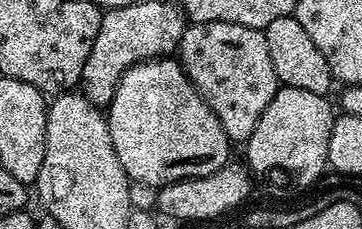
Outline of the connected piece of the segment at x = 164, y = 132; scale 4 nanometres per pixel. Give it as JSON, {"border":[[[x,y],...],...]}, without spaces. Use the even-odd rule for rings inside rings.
{"border":[[[175,58],[146,60],[135,64],[121,78],[111,103],[105,109],[109,138],[113,138],[113,150],[132,182],[145,182],[162,186],[178,180],[208,176],[221,170],[229,162],[227,156],[233,148],[228,140],[217,114],[201,98],[193,82],[185,74],[182,64]]]}

